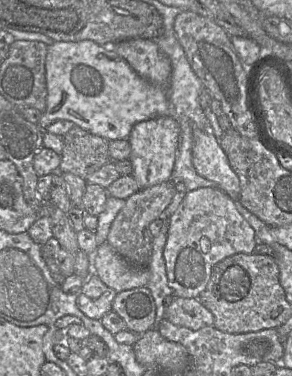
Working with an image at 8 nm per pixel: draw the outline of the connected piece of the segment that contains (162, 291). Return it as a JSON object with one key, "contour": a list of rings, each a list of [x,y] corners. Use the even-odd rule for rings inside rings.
{"contour":[[[165,221],[160,233],[152,239],[152,254],[149,263],[150,278],[146,287],[151,291],[155,305],[157,320],[165,318],[164,299],[174,295],[169,286],[163,250],[167,241],[168,221]]]}

